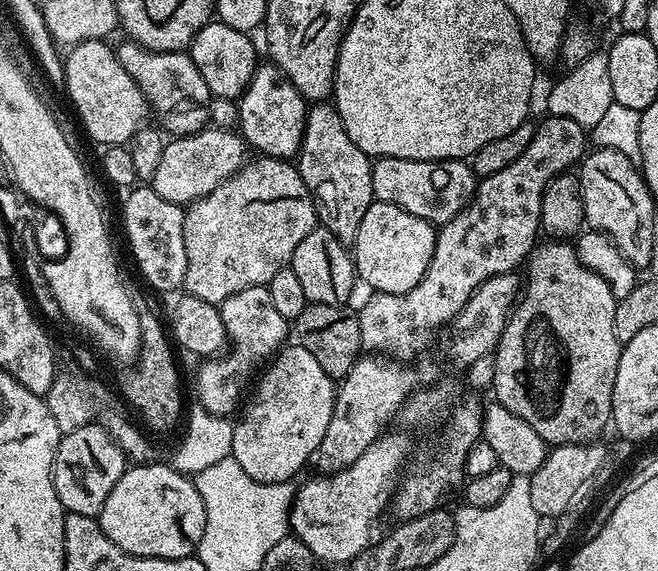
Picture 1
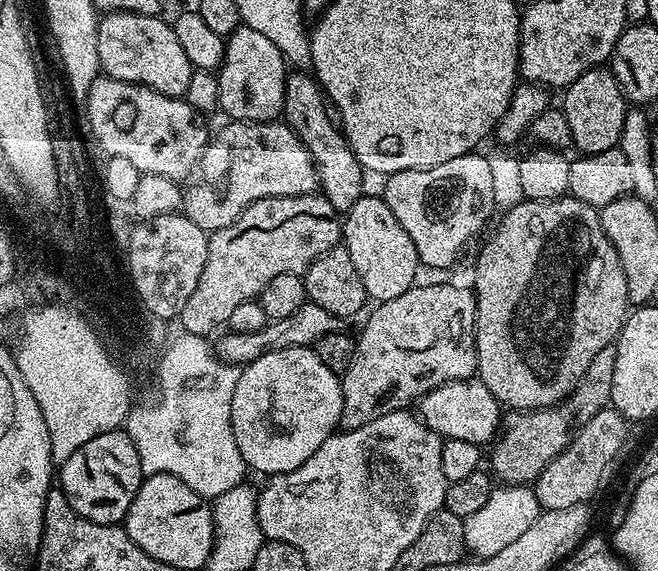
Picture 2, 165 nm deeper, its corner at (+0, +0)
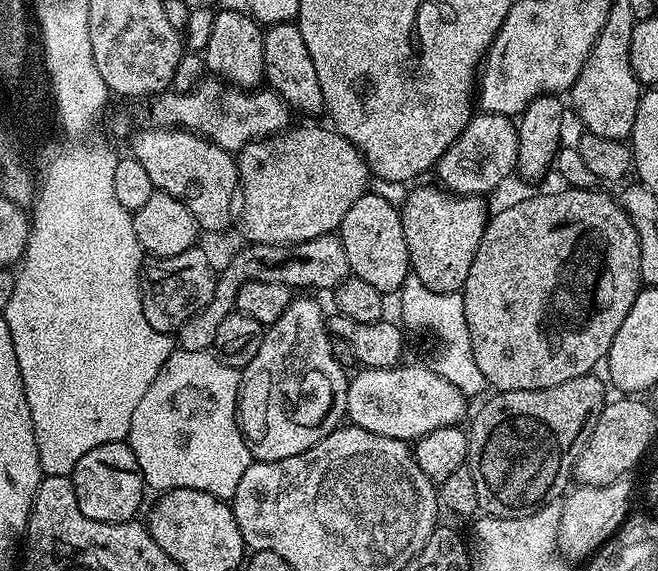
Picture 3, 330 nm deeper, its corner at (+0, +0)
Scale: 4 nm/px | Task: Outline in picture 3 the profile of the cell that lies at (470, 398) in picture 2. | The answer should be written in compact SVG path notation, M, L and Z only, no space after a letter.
M401 363L395 368L364 368L348 381L346 416L355 427L405 442L415 442L430 430L461 423L466 397L430 366Z

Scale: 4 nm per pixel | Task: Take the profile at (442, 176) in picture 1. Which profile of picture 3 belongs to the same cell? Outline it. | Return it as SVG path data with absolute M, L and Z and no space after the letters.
M433 183L434 185L419 184L412 186L417 186L417 188L409 187L407 189L404 203L399 205L402 234L406 234L411 275L417 276L422 282L422 286L435 292L461 291L466 274L470 270L470 262L480 245L484 225L490 219L490 208L484 205L486 200L483 195L460 195L448 191L443 186L437 186L435 183Z

